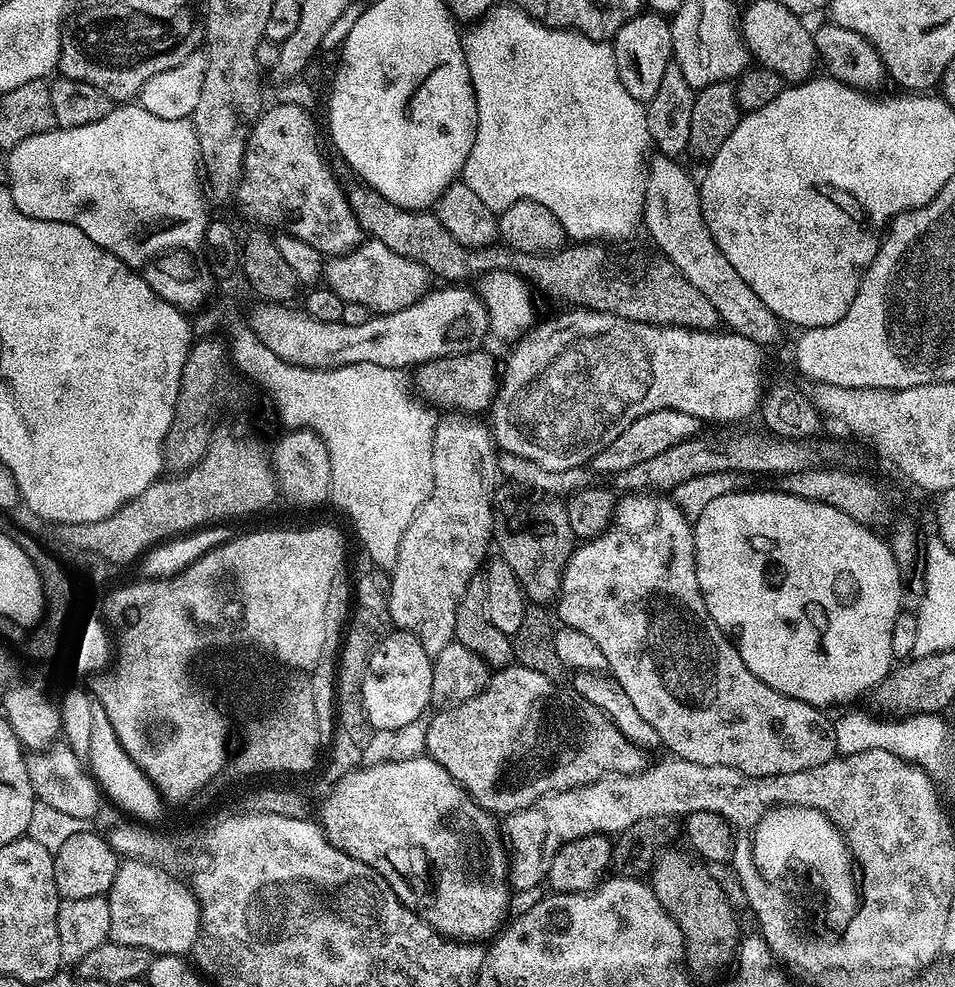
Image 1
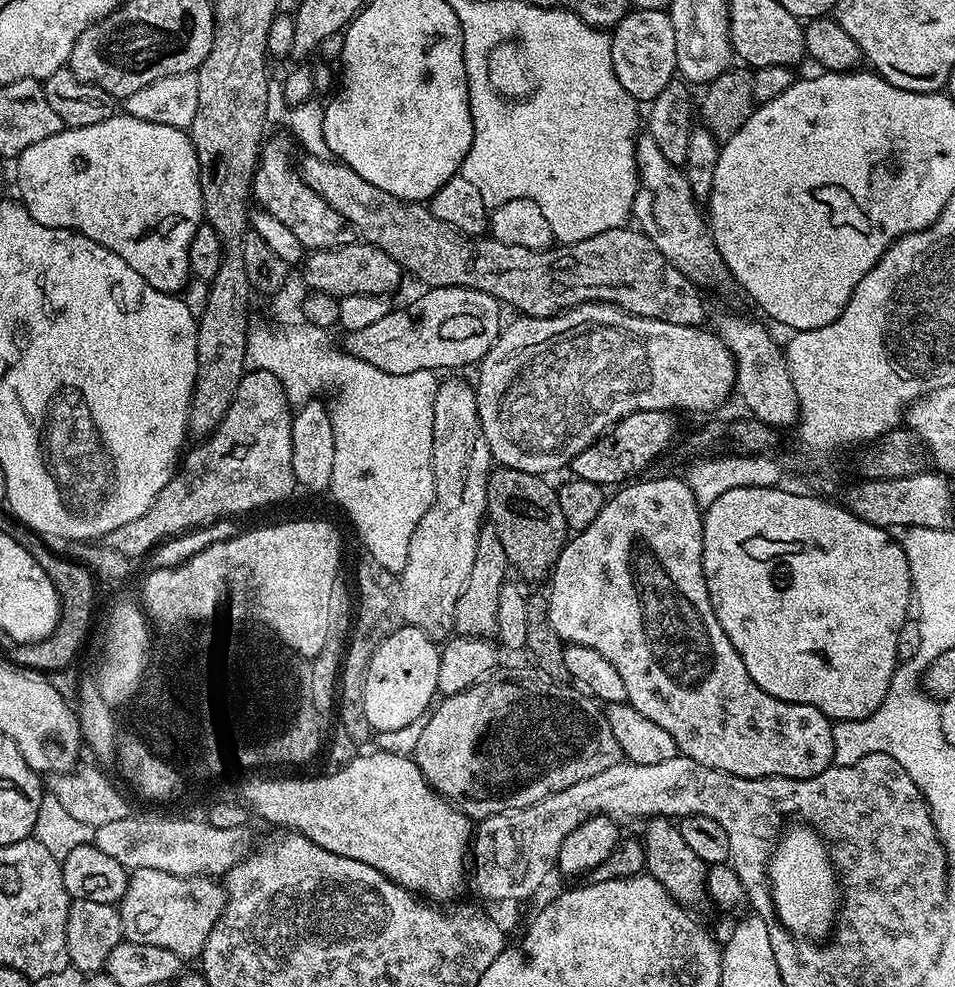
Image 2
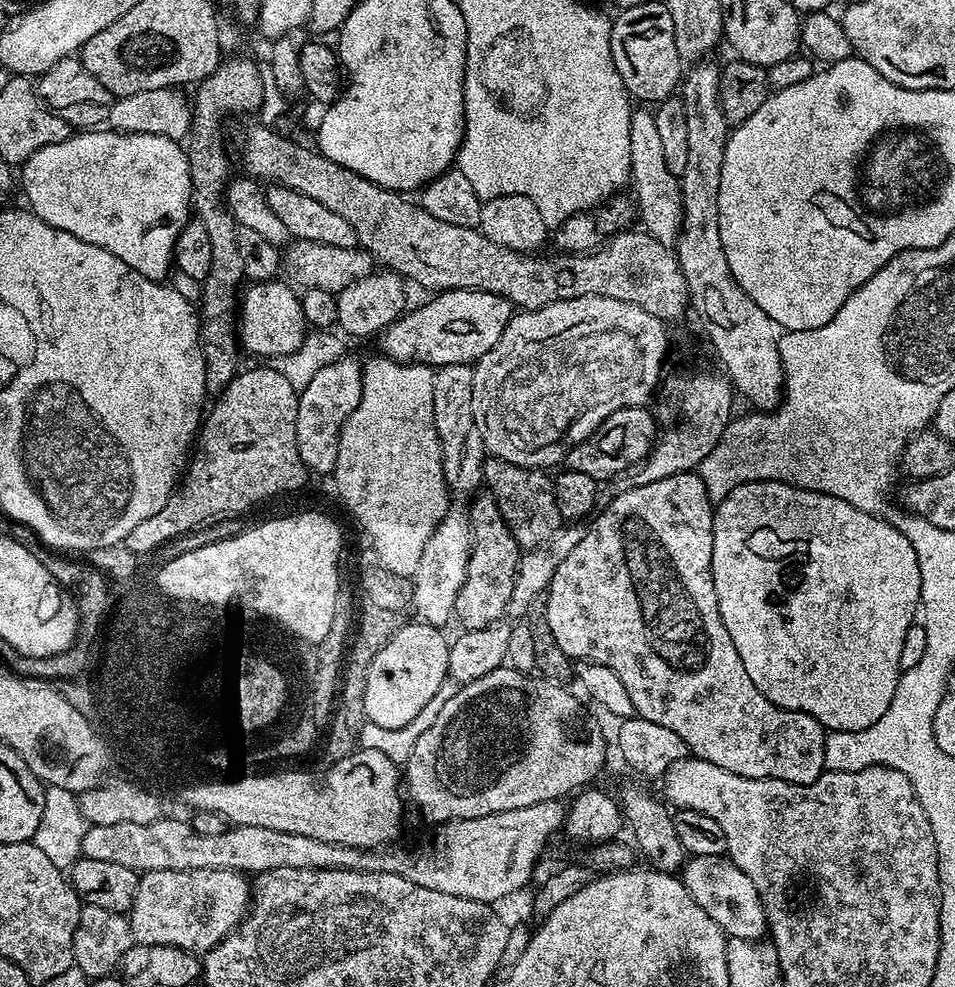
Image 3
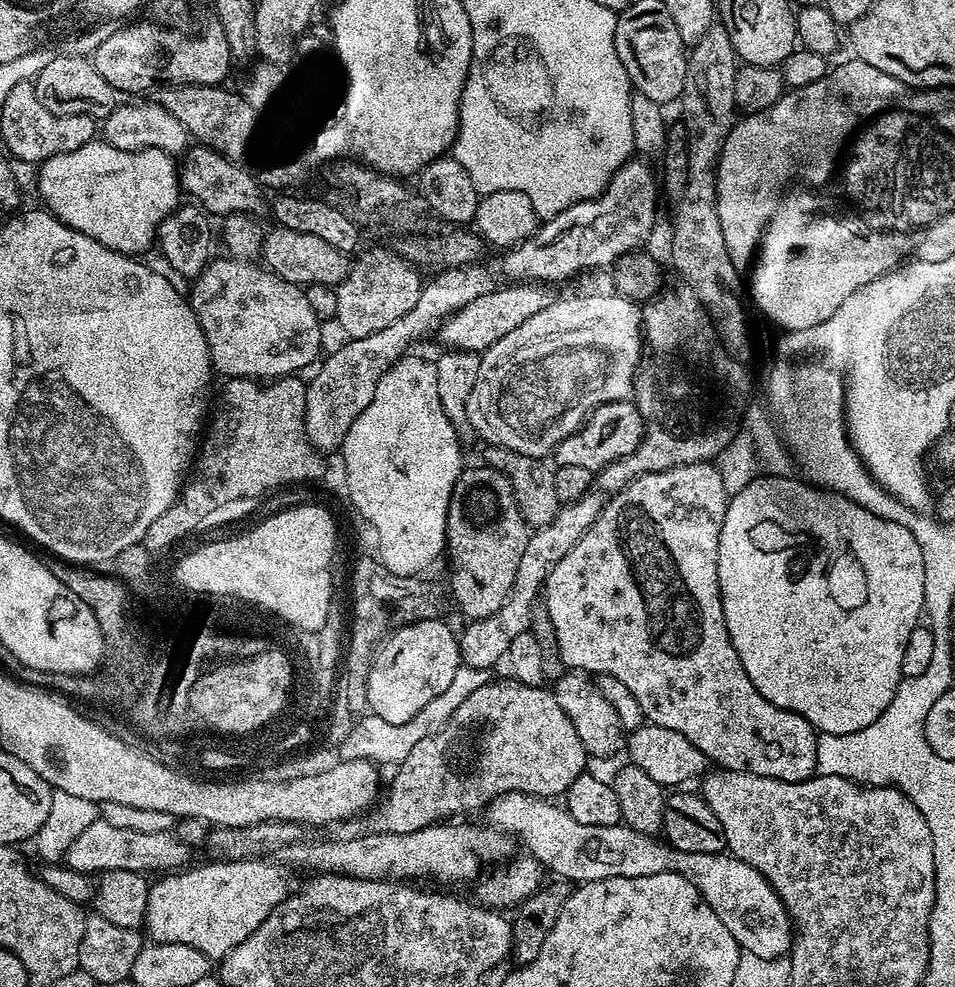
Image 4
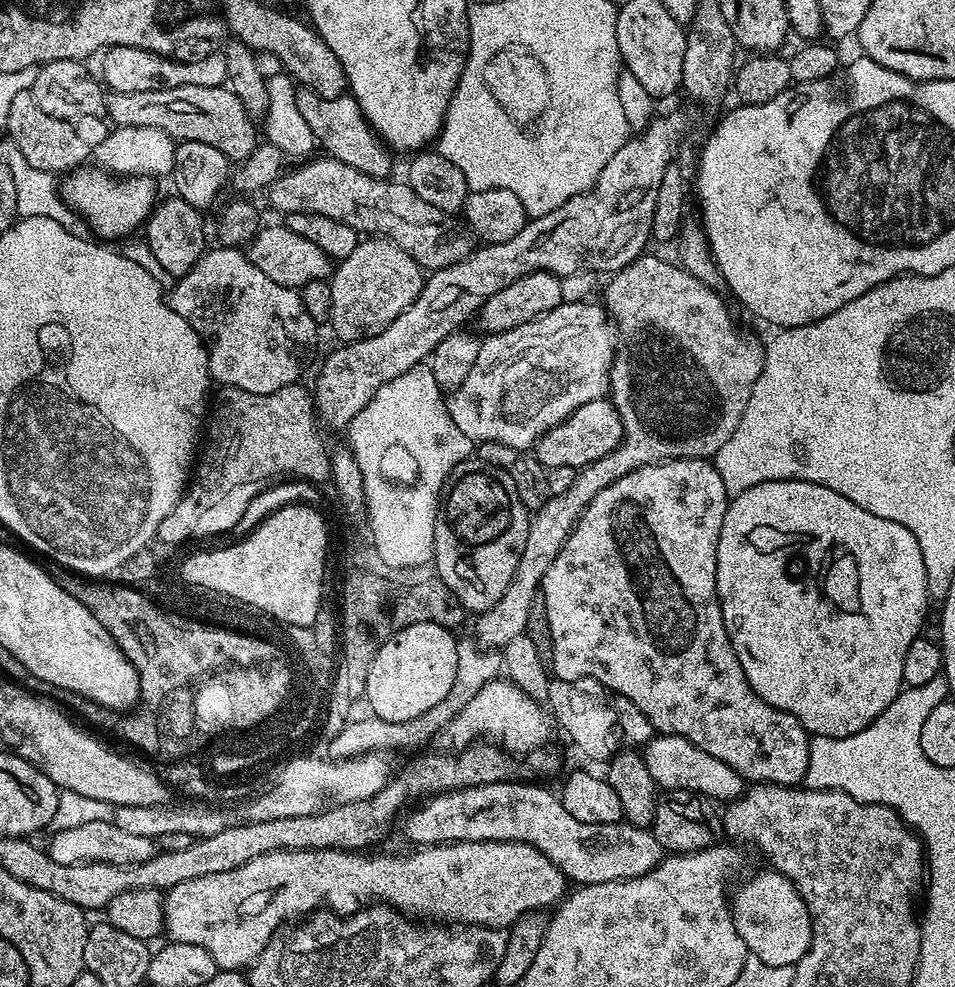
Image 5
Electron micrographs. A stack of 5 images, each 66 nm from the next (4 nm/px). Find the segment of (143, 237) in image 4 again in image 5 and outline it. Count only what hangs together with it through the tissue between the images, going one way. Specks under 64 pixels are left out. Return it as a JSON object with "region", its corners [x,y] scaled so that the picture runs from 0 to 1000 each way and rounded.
{"region":[[[83,168],[71,174],[66,182],[61,191],[68,206],[109,243],[139,238],[165,206],[162,183],[154,178],[123,179],[101,168]]]}

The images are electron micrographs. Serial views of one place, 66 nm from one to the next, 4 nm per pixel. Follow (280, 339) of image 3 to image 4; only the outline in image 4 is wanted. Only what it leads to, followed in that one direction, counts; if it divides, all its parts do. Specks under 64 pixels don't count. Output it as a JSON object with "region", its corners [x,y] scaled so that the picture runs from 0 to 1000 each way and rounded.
{"region":[[[242,261],[223,262],[214,277],[200,285],[201,316],[214,335],[223,374],[235,383],[259,383],[269,387],[284,387],[295,381],[317,378],[321,369],[330,370],[335,357],[337,326],[325,314],[318,292],[297,285],[268,265]]]}

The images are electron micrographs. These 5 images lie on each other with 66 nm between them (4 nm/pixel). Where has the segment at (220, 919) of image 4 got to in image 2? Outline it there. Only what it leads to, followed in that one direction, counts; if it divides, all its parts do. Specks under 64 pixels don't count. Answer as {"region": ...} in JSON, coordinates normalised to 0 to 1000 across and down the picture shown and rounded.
{"region":[[[139,878],[124,917],[130,951],[170,958],[170,963],[182,963],[190,971],[208,970],[232,926],[236,911],[234,899],[221,888],[183,888]]]}

